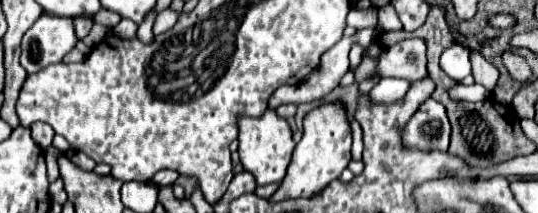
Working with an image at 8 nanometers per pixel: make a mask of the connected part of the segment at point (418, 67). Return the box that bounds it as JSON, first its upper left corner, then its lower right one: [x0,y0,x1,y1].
[375,38,427,80]

